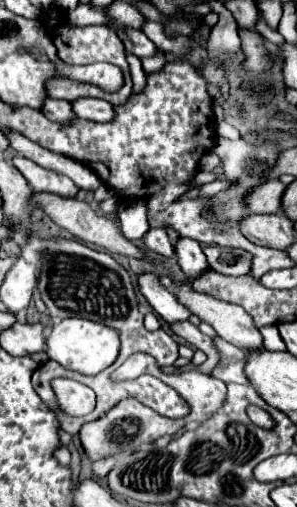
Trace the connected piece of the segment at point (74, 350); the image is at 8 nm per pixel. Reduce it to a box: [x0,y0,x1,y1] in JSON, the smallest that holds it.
[47,318,119,376]

